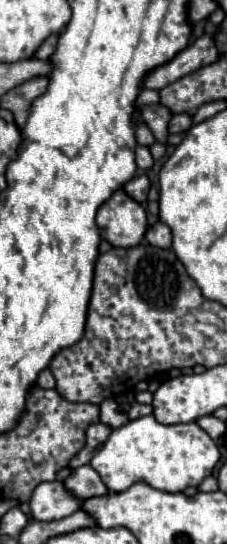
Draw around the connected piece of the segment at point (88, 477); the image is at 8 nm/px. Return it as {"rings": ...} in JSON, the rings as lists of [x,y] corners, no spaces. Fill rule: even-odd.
{"rings":[[[83,465],[83,467],[73,469],[71,475],[65,479],[65,487],[79,501],[107,493],[107,487],[103,485],[99,473],[95,473],[95,469],[91,469],[91,465]]]}

